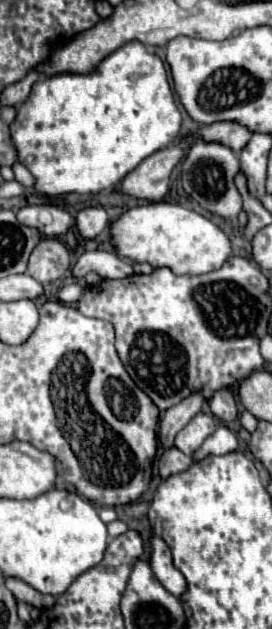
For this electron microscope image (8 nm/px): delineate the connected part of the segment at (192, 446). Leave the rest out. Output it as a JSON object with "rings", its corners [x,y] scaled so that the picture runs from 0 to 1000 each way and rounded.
{"rings":[[[732,657],[717,666],[702,666],[702,672],[688,672],[688,679],[673,679],[673,685],[658,685],[643,695],[643,711],[680,723],[710,723],[717,714],[790,685],[790,679],[798,672],[776,660]]]}

